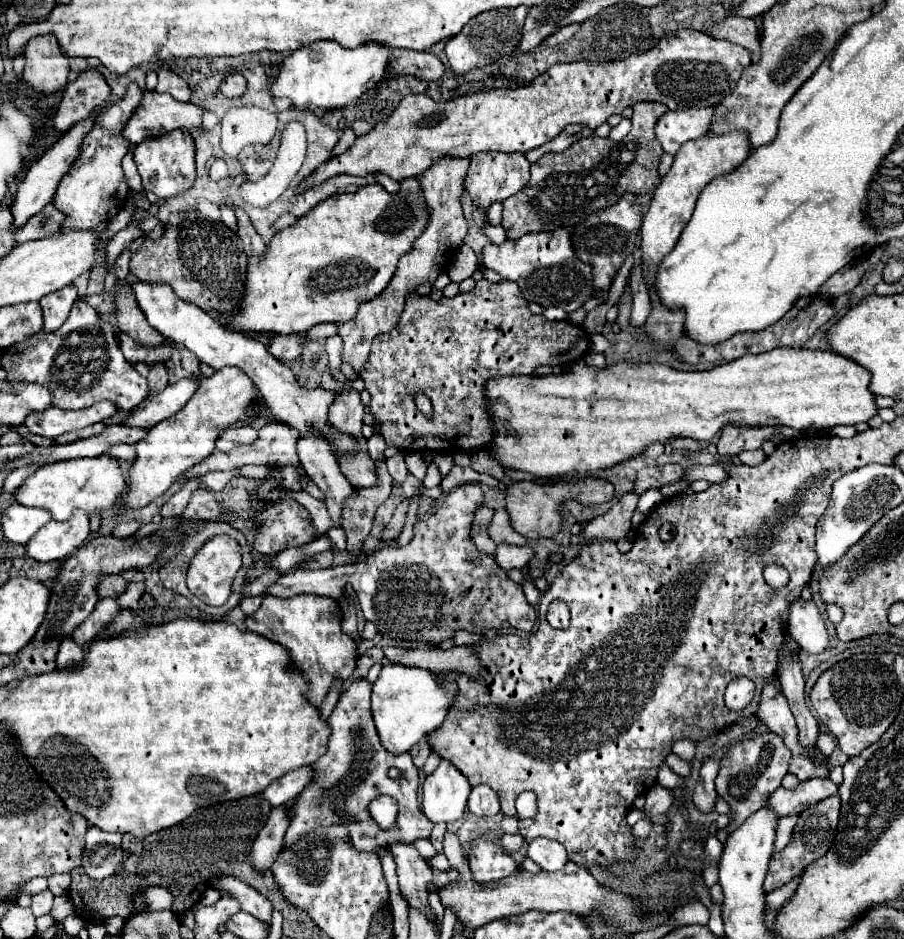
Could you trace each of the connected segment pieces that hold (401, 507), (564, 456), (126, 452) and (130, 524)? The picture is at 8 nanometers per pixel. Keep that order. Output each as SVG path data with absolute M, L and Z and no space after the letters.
M403 499L403 501L397 505L391 521L387 523L387 527L385 527L383 533L381 533L381 539L395 539L395 537L399 537L399 533L403 531L405 519L407 519L409 505L411 505L411 499Z
M781 347L769 353L743 355L709 371L677 371L659 363L617 363L605 369L589 367L585 361L573 363L565 375L547 377L503 377L491 379L487 387L489 411L495 421L495 441L489 451L503 467L527 471L541 479L563 473L589 473L607 469L635 457L653 441L669 437L693 437L709 441L727 423L739 425L787 425L797 431L829 429L835 425L867 423L879 413L875 395L869 391L871 375L865 367L837 355L831 349L793 349Z
M117 443L117 445L111 445L109 451L105 451L105 455L117 459L117 461L127 461L127 463L133 463L135 461L135 449L133 445L129 443Z
M127 521L127 523L121 523L121 525L117 525L117 527L115 527L113 537L115 537L115 539L125 539L125 537L133 535L139 527L141 527L141 523L137 523L137 521Z

